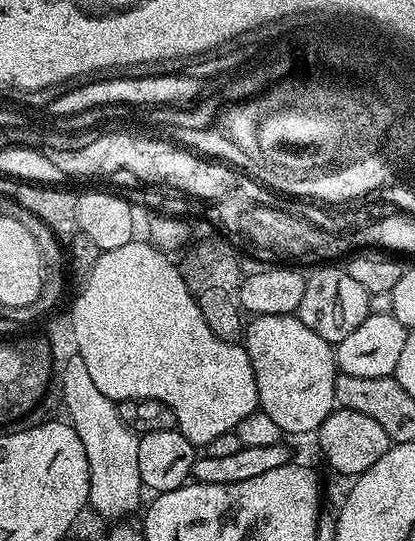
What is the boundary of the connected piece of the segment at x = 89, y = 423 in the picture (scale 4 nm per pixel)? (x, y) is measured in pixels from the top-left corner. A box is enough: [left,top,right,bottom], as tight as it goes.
[59,356,142,519]

